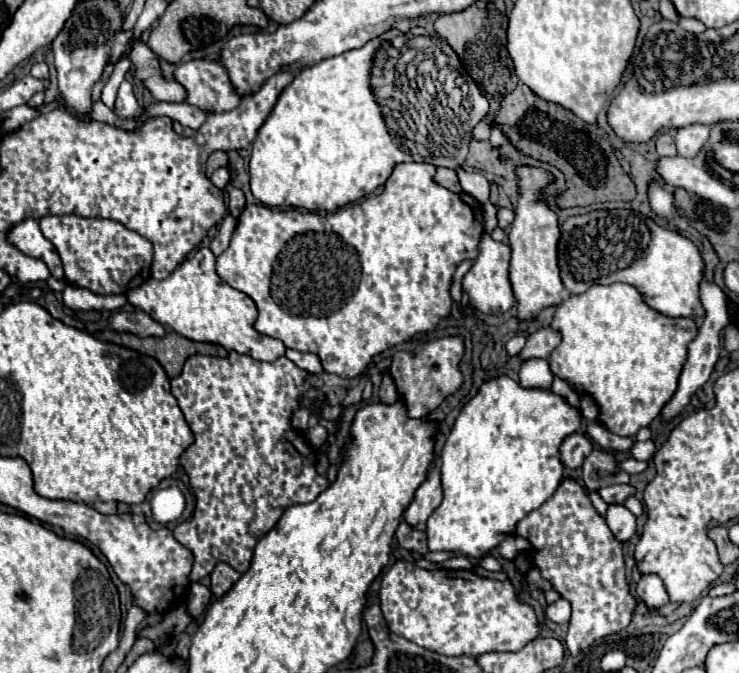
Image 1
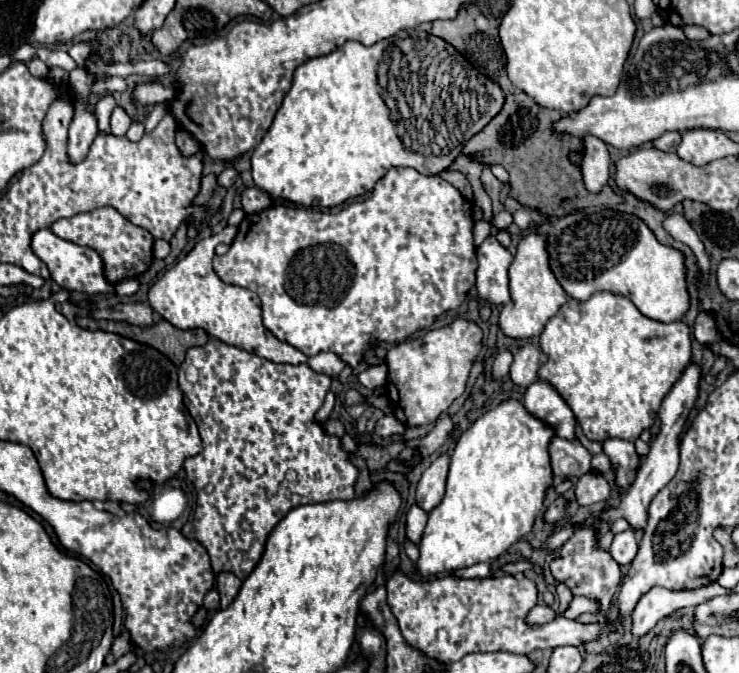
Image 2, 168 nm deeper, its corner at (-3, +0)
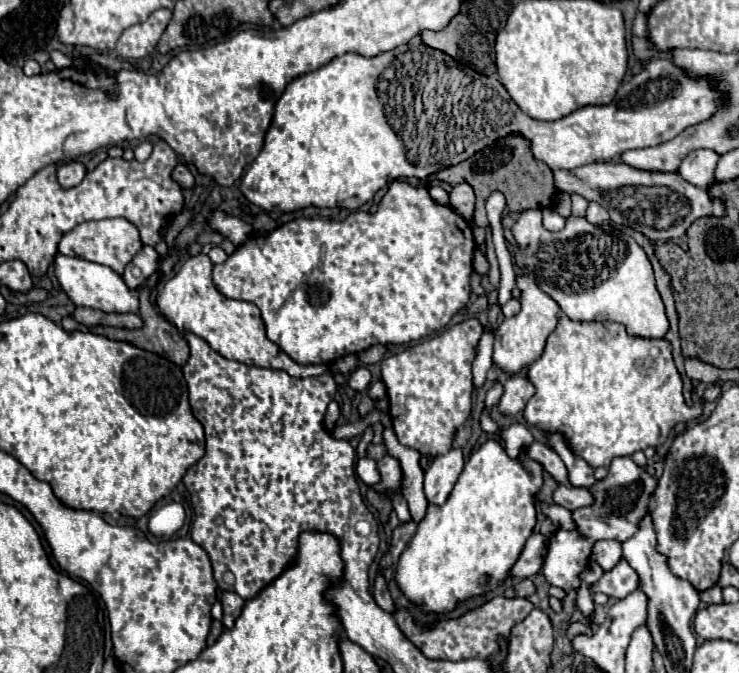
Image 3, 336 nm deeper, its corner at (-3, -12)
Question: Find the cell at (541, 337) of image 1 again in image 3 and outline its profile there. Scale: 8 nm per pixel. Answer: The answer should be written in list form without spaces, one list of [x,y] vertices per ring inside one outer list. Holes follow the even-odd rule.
[[[512,374],[508,378],[508,382],[504,384],[504,394],[500,398],[500,412],[502,414],[516,414],[520,412],[526,402],[534,396],[536,388],[534,384],[528,380],[528,376],[520,376],[520,374]]]

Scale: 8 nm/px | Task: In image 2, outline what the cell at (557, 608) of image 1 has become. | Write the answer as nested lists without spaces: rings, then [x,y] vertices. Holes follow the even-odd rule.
[[[536,604],[528,614],[526,614],[526,624],[528,626],[534,626],[534,624],[546,624],[546,622],[550,622],[550,620],[554,620],[556,618],[556,612],[550,608],[550,606],[546,606],[546,604]]]

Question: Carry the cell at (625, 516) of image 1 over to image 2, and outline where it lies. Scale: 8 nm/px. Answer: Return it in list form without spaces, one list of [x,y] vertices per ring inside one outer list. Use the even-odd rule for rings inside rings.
[[[626,530],[626,532],[620,532],[614,536],[614,542],[610,546],[610,556],[620,566],[630,564],[636,558],[636,552],[638,552],[638,542],[636,542],[632,530]]]

